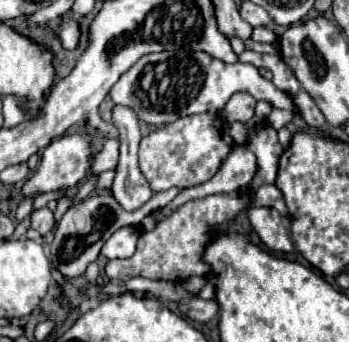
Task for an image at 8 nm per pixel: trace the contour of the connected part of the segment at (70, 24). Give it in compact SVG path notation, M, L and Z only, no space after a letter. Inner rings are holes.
M68 19L66 25L60 27L60 41L66 49L74 49L78 45L78 35L80 35L80 27L76 25L74 19Z

